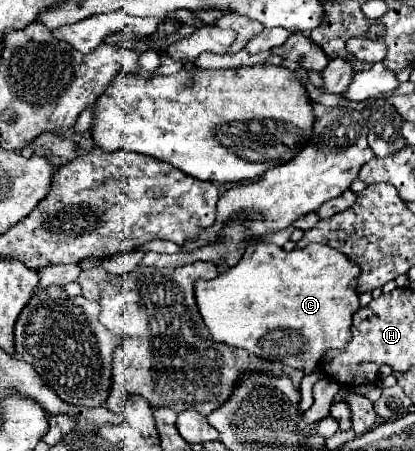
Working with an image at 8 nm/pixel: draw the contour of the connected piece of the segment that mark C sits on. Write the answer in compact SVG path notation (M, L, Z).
M251 243L235 267L229 267L215 279L195 281L195 301L215 341L245 349L259 359L303 367L305 373L311 373L325 351L341 349L351 339L351 317L359 309L359 295L355 293L357 275L359 267L355 263L321 243L309 243L305 249L289 253L271 243Z

